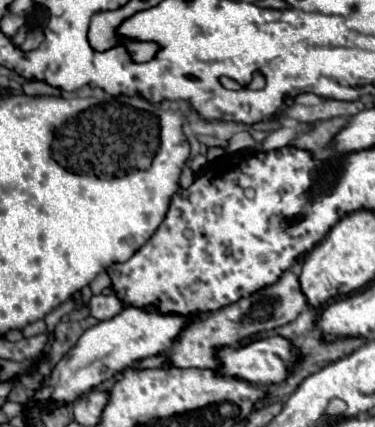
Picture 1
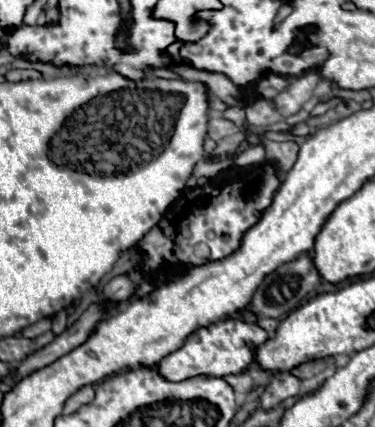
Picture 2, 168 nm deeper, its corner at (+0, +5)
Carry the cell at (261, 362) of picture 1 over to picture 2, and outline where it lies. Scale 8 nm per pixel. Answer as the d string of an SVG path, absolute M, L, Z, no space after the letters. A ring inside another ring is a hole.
M226 317L220 319L208 327L196 329L180 349L174 353L166 355L160 363L160 375L168 381L184 381L196 375L210 375L210 377L224 377L224 375L234 375L242 373L254 357L254 351L258 345L262 345L268 339L268 333L260 329L258 325L244 323L242 319Z

